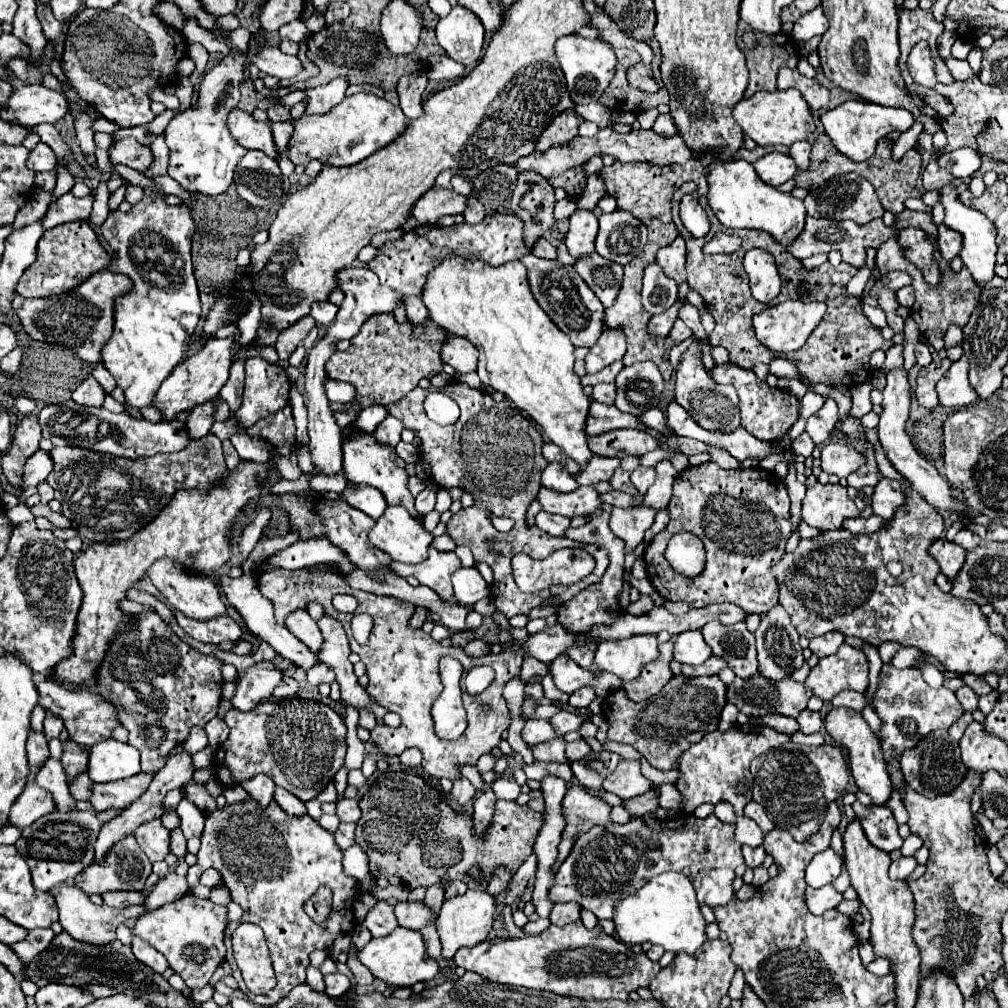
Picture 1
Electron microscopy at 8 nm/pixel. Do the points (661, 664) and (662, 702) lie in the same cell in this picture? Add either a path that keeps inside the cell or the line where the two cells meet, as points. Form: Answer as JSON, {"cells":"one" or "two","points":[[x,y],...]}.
{"cells":"two","points":[[622,688],[626,691],[628,698],[631,698],[634,702],[645,702],[658,694],[670,682],[673,676]]}

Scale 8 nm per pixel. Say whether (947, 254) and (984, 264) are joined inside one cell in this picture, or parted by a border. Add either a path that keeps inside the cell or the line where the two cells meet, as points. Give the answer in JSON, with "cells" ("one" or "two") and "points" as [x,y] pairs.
{"cells":"two","points":[[943,223],[946,224],[948,228],[956,230],[956,232],[960,232],[960,234],[962,234],[963,236],[962,251],[960,252],[959,256]]}

